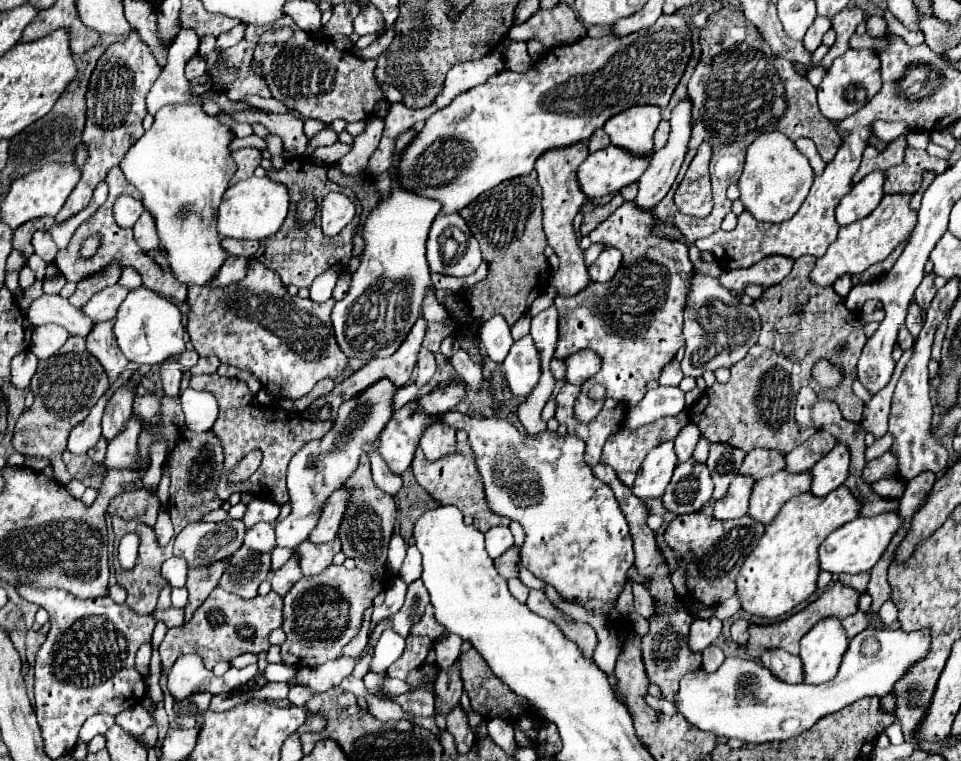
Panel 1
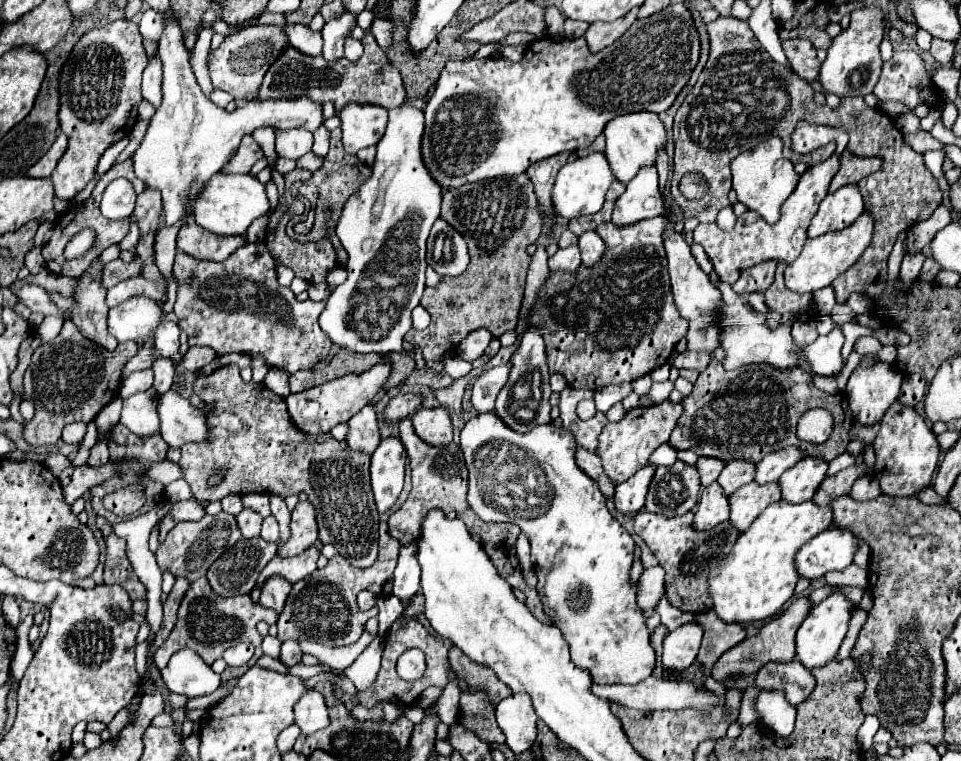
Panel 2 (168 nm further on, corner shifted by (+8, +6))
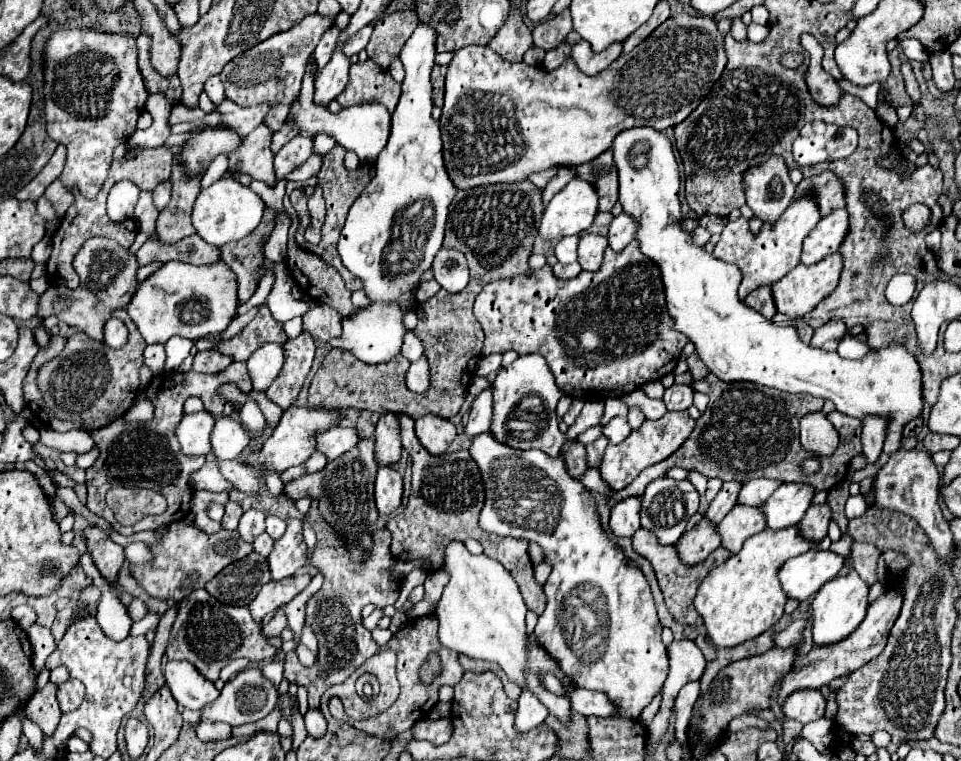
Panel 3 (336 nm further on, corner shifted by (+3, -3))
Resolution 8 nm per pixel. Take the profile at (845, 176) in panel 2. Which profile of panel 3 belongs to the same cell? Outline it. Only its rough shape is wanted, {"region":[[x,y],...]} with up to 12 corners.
{"region":[[819,173],[797,185],[795,197],[813,191],[821,215],[845,207],[843,181]]}

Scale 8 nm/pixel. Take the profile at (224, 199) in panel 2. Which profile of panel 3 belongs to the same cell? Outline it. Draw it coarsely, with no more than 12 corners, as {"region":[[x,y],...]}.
{"region":[[225,175],[199,193],[191,217],[221,247],[253,233],[263,199]]}

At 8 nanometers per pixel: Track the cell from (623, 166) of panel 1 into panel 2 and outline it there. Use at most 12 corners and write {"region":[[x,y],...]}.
{"region":[[606,156],[568,162],[552,188],[566,220],[596,214],[614,182]]}

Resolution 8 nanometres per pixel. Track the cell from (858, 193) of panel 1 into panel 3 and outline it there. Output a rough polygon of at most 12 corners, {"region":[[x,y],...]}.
{"region":[[847,209],[823,217],[805,237],[801,263],[835,253],[847,237]]}

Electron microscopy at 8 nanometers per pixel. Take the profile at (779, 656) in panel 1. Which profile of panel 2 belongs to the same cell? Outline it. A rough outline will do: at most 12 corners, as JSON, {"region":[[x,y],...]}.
{"region":[[798,660],[760,668],[756,686],[784,692],[798,708],[816,678]]}

